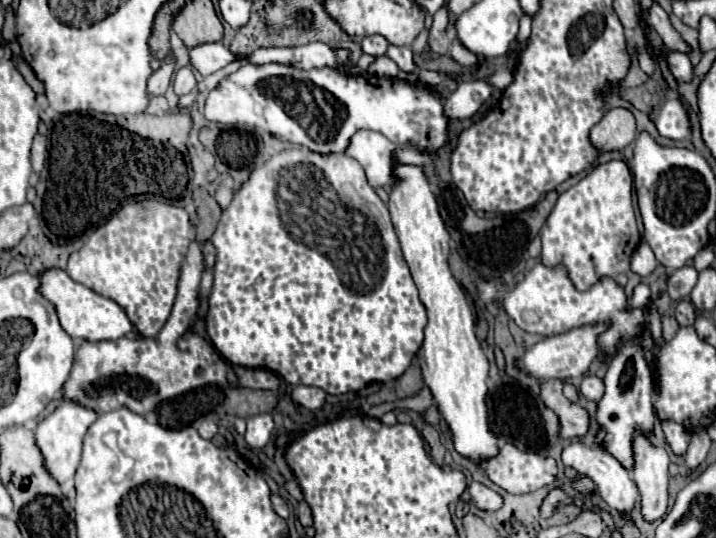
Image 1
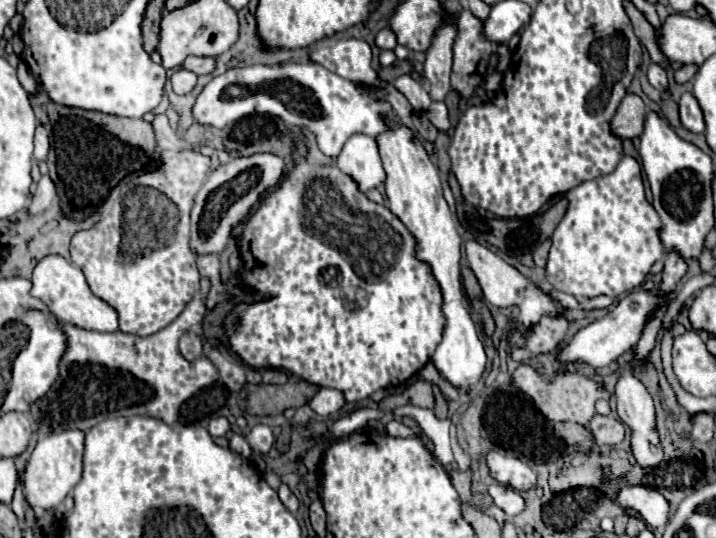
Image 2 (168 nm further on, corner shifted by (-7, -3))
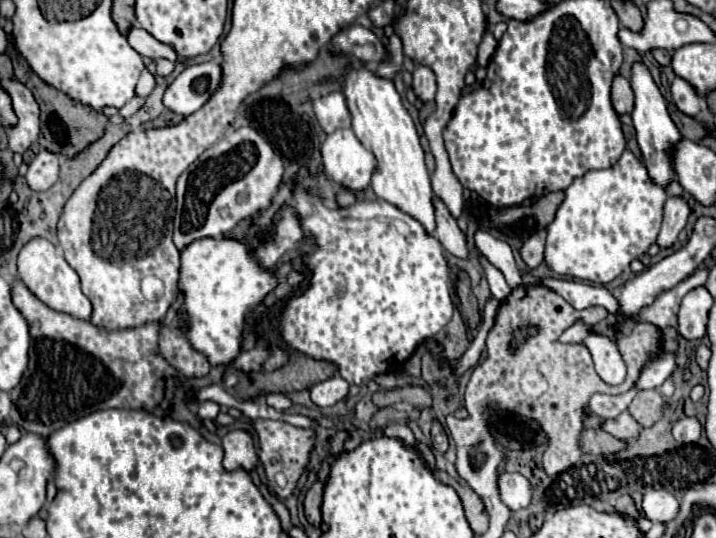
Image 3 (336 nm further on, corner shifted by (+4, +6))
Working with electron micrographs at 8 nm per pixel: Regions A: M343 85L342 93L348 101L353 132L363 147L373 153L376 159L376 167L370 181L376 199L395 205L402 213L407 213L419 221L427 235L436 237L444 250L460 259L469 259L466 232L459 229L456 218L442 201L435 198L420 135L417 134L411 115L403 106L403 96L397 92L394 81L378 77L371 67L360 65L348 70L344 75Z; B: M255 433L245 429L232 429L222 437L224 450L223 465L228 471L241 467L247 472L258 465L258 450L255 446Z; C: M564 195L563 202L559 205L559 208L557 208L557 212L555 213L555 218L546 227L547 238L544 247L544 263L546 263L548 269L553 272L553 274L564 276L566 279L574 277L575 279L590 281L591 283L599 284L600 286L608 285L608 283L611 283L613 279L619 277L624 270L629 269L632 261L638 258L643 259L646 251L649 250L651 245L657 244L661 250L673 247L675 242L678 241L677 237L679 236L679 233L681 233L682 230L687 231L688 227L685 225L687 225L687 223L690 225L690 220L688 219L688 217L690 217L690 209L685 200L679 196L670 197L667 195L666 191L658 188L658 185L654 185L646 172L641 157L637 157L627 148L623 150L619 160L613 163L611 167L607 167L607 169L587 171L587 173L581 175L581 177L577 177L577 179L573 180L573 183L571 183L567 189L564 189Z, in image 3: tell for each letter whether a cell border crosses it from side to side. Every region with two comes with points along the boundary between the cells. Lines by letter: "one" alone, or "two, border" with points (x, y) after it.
A: two, border (435, 198), (433, 203), (436, 224), (433, 235)
B: one
C: two, border (668, 196), (663, 205), (663, 216), (655, 239), (656, 243)

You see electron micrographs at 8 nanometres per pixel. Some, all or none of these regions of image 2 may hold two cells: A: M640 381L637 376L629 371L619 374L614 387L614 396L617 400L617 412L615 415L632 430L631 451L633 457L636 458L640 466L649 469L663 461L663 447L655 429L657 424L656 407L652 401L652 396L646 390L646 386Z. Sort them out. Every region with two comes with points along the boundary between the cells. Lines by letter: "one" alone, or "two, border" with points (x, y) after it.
A: one

